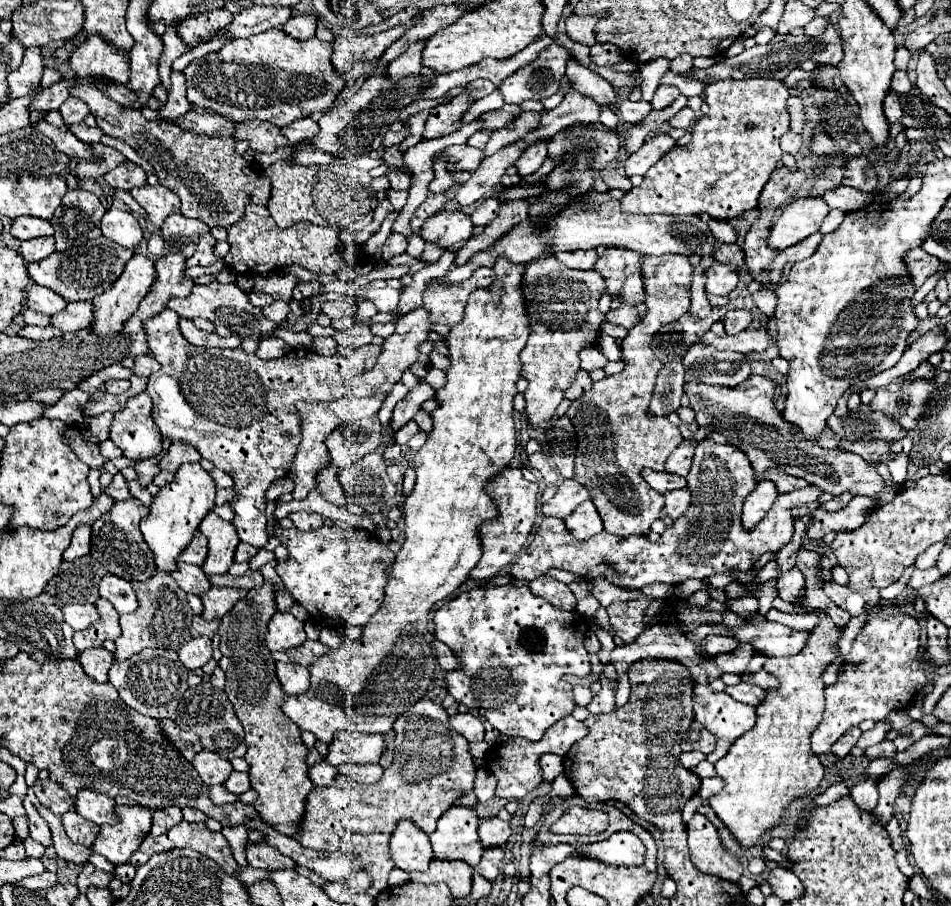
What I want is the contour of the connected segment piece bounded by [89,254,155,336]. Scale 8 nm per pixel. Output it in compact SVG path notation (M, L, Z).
M135 254L135 256L127 262L121 278L119 278L107 292L103 292L101 296L95 296L95 298L93 298L93 322L91 322L89 328L91 328L95 334L99 334L99 336L113 336L113 334L121 332L123 326L125 326L125 322L127 322L127 320L131 318L131 314L137 310L137 306L139 306L139 302L143 300L143 296L149 292L153 280L155 280L155 262L149 260L147 256Z

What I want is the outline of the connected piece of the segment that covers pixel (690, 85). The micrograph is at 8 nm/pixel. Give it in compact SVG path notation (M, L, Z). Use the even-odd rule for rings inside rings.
M665 72L663 78L661 78L661 84L673 84L679 88L679 92L687 98L691 96L701 96L707 88L705 82L697 82L695 78L691 76L681 76L681 74L673 74L673 72Z

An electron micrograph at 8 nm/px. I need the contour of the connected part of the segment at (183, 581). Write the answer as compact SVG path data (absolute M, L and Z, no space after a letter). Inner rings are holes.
M185 562L177 564L177 570L171 572L173 580L177 582L179 588L183 588L185 592L193 592L193 594L203 594L211 588L205 572L201 570L201 566L189 566Z

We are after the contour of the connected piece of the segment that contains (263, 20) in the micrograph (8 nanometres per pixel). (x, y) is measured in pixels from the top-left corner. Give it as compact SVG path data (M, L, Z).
M249 6L243 12L235 14L231 24L221 28L217 36L249 38L253 34L265 32L269 28L279 28L289 20L289 8L267 8L267 6Z

